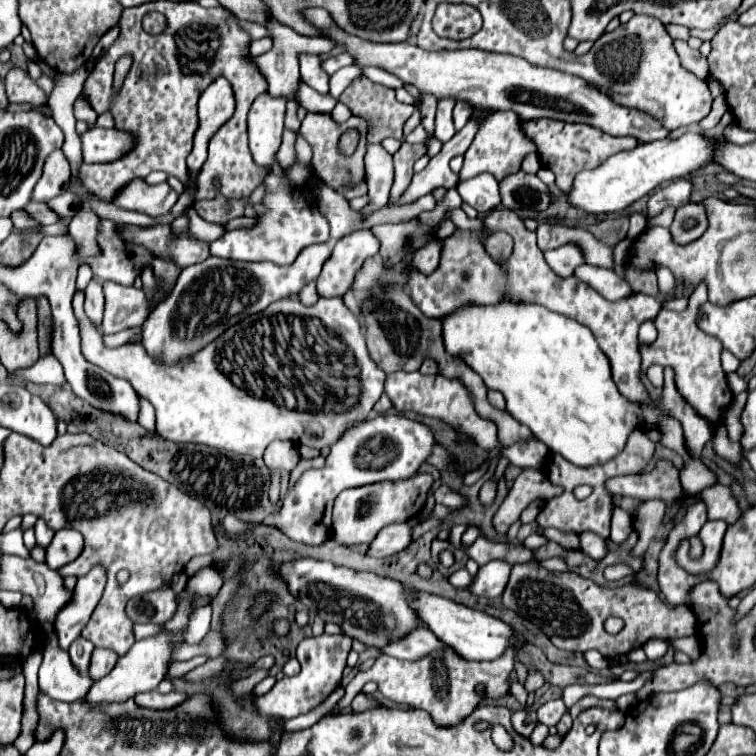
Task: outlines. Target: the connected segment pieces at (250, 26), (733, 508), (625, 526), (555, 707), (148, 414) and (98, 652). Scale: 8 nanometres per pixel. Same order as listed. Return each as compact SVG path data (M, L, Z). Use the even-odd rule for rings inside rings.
M235 15L234 19L237 24L240 25L240 27L242 27L254 40L261 39L263 37L268 37L268 39L272 39L271 35L263 26L261 27L260 25L256 25L254 23L242 20Z
M712 485L704 489L702 501L708 507L708 519L722 519L726 523L732 523L740 515L738 503L724 485Z
M616 507L614 509L614 515L612 515L612 533L610 533L610 541L614 543L614 545L622 545L626 539L628 539L628 535L632 533L632 517L626 513L626 511L622 511L620 507Z
M554 699L554 701L546 701L544 705L538 707L536 715L538 715L538 723L544 723L544 725L556 725L560 721L560 717L564 715L566 711L566 705L562 699Z
M142 399L142 411L140 411L140 421L138 421L146 431L150 431L150 433L154 433L156 429L156 421L154 421L154 409L152 409L152 405L148 405L148 401L144 401Z
M94 649L88 673L94 681L98 681L100 677L104 677L104 673L108 673L108 669L112 669L112 665L116 665L116 661L118 655L112 649Z

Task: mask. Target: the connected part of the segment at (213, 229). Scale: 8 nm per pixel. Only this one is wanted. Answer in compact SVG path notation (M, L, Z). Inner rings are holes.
M190 207L184 215L190 219L190 231L196 233L196 237L204 237L206 241L214 241L216 237L224 235L224 227L222 225L218 225L218 223L206 223L204 219L198 217L194 207Z

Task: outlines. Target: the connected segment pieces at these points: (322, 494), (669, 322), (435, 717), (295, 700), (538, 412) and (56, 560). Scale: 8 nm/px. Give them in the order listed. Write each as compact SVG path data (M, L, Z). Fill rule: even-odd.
M384 413L376 415L374 419L362 421L346 429L330 447L322 469L308 469L300 475L294 487L288 489L282 497L280 507L274 511L274 515L268 515L264 521L266 525L282 531L292 541L322 545L332 535L332 503L340 491L388 479L408 479L416 475L418 467L428 459L434 445L436 443L432 431L426 425L402 415Z
M700 283L690 301L688 307L684 311L673 311L662 309L656 316L654 322L658 329L658 339L648 345L648 347L640 347L642 353L642 371L646 371L650 365L658 363L662 367L672 367L674 369L674 383L678 393L682 395L682 399L692 405L692 409L704 417L708 423L716 425L714 427L714 437L712 437L712 447L714 453L724 457L726 461L730 461L732 465L740 465L740 453L742 453L742 445L740 443L732 443L728 439L728 431L722 425L722 417L726 413L726 409L732 403L732 391L728 387L726 381L726 373L720 365L720 353L722 353L722 345L716 337L704 333L698 329L696 325L696 315L698 315L698 305L702 305L708 299L708 287L704 283Z
M508 647L502 657L494 661L480 661L480 663L462 661L452 649L432 651L418 661L400 661L388 655L380 655L368 671L358 671L356 677L346 685L346 695L332 713L340 713L340 705L348 707L368 681L376 681L380 693L386 699L408 705L412 709L426 711L432 717L432 721L440 727L454 727L454 725L460 725L480 705L480 701L488 697L498 699L498 697L508 695L512 669L514 669L512 647ZM478 685L484 685L484 695L476 693Z
M320 635L302 639L296 649L296 659L302 671L296 677L284 677L278 681L272 691L258 697L258 707L264 715L276 715L282 719L292 719L298 715L308 713L316 705L320 705L338 685L342 679L342 671L346 667L346 657L352 649L352 639L348 635Z
M498 301L496 305L466 305L442 317L442 339L446 353L460 357L472 371L476 371L488 389L500 391L506 399L506 411L546 443L552 453L562 455L578 467L592 467L610 461L624 449L628 435L642 421L640 405L620 397L612 377L610 365L596 345L590 329L568 319L544 305L524 301Z
M60 529L56 531L52 543L46 549L46 565L50 569L60 569L62 565L74 561L82 553L82 533L76 529Z

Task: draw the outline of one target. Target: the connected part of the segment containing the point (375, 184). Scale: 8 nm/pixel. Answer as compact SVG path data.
M368 145L364 155L364 167L366 167L366 179L368 179L368 197L370 205L362 209L360 213L372 213L388 203L390 187L394 183L394 165L392 155L380 145Z

